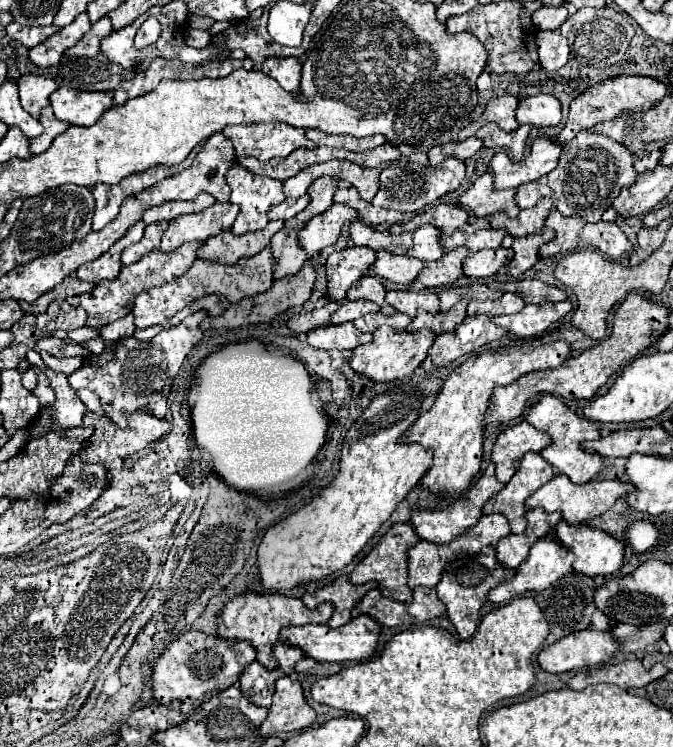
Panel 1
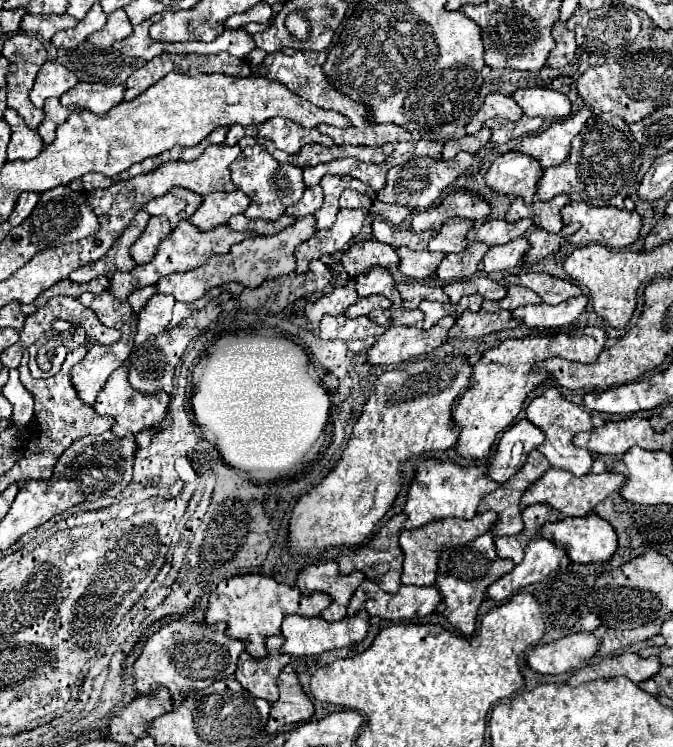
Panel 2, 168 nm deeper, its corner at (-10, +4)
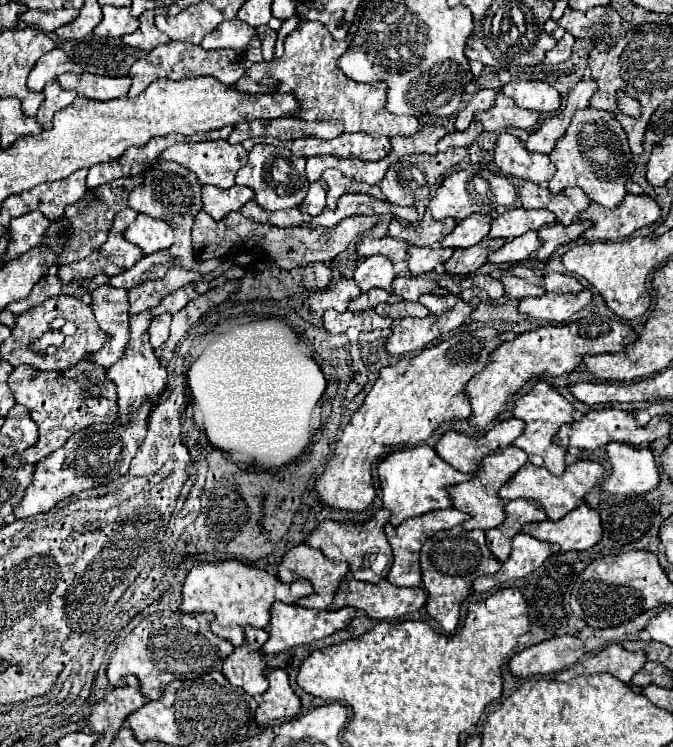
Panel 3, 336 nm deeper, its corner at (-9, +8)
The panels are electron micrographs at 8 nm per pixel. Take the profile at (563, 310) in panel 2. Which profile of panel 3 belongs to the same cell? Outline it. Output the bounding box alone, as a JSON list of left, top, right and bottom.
[519,289,591,323]

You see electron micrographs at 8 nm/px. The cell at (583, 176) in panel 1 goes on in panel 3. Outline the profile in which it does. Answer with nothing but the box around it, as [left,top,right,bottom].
[547,107,631,209]

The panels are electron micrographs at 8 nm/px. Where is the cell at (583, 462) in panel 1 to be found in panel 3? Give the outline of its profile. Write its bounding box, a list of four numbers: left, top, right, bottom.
[513,381,575,475]

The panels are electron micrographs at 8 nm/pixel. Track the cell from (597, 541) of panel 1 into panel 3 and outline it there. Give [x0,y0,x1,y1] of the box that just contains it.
[523,505,603,551]

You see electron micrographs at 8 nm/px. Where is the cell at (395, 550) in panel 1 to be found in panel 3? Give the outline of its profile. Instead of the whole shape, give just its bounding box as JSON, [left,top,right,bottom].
[307,509,391,583]

